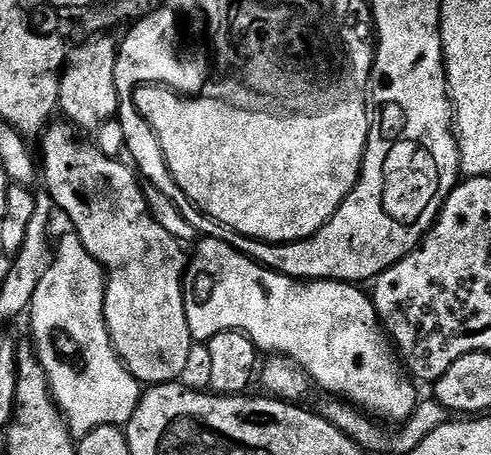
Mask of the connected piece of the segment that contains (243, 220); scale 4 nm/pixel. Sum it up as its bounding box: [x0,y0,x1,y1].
[134,85,371,241]

